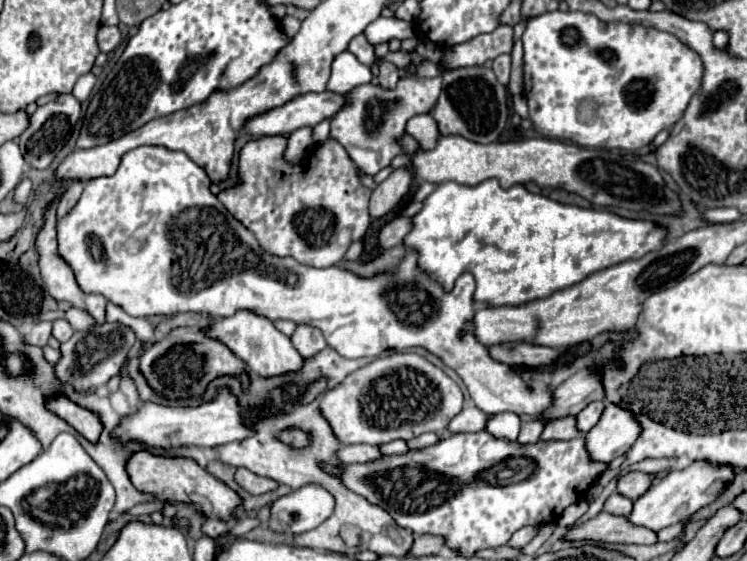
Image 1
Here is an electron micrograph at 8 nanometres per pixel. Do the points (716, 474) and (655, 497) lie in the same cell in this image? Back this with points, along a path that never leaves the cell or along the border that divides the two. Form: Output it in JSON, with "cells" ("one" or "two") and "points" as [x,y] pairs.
{"cells":"one","points":[[685,477]]}

